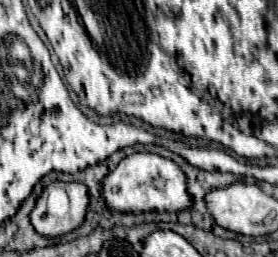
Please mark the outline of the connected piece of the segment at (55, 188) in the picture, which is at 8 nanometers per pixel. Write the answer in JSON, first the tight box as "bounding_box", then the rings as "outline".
{"bounding_box":[31,182,89,236],"outline":[[[51,182],[31,212],[31,224],[43,236],[63,236],[75,228],[79,228],[87,216],[89,208],[89,190],[81,182]]]}

